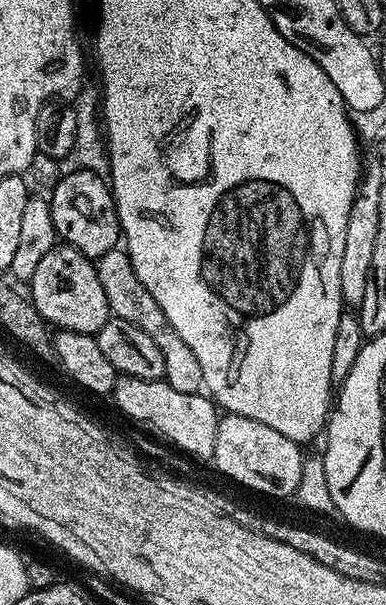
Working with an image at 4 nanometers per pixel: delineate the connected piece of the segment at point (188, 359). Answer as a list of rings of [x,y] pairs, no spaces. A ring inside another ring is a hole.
[[[115,247],[112,251],[97,258],[96,264],[100,283],[104,286],[104,295],[108,295],[111,314],[120,319],[128,319],[128,323],[136,323],[136,327],[140,327],[144,335],[152,335],[156,347],[160,347],[164,355],[164,371],[166,372],[164,380],[172,387],[176,387],[176,391],[199,392],[203,388],[203,383],[200,363],[196,355],[192,355],[192,349],[188,347],[188,343],[184,343],[184,339],[176,335],[164,311],[160,311],[160,303],[156,303],[152,295],[148,295],[148,287],[144,287],[144,283],[140,283],[140,279],[136,277],[136,271],[132,271],[130,256],[126,254],[125,248]]]

